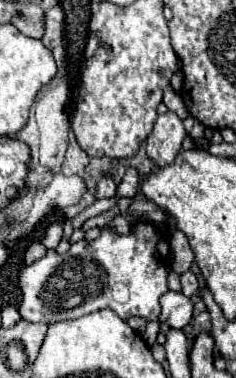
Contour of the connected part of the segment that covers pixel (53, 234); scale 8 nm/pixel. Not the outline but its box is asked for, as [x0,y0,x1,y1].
[43,222,63,248]

